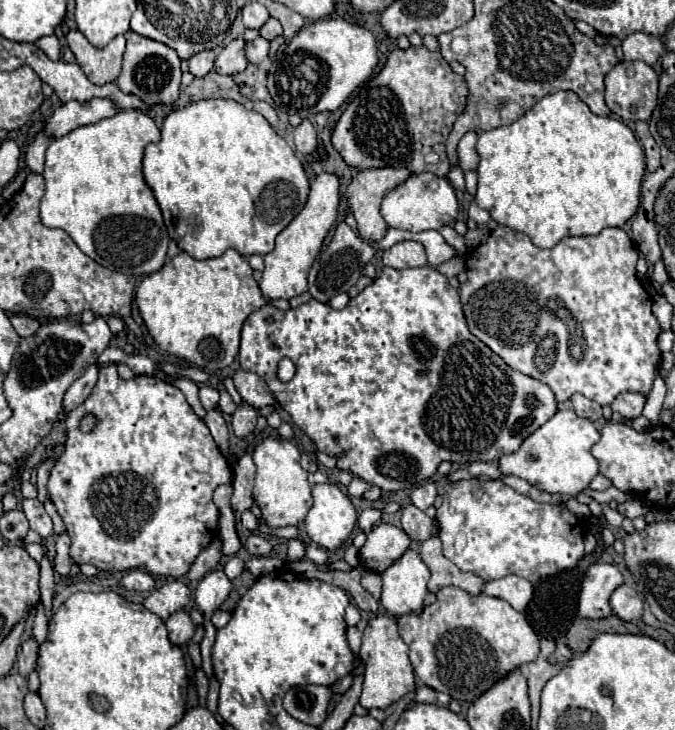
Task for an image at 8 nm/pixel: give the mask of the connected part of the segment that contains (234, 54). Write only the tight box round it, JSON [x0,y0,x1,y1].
[216,39,248,75]

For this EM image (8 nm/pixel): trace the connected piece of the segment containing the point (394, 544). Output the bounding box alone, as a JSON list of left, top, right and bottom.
[360,525,412,573]

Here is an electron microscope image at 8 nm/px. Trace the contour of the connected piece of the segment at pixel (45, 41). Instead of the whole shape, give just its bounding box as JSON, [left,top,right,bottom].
[36,35,60,61]

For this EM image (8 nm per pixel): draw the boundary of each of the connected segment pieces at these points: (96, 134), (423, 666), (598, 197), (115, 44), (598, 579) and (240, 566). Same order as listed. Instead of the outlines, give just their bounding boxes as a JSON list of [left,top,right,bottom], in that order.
[[40,109,168,275],[398,587,540,701],[476,91,646,249],[66,29,126,85],[578,563,624,619],[223,556,244,580]]

